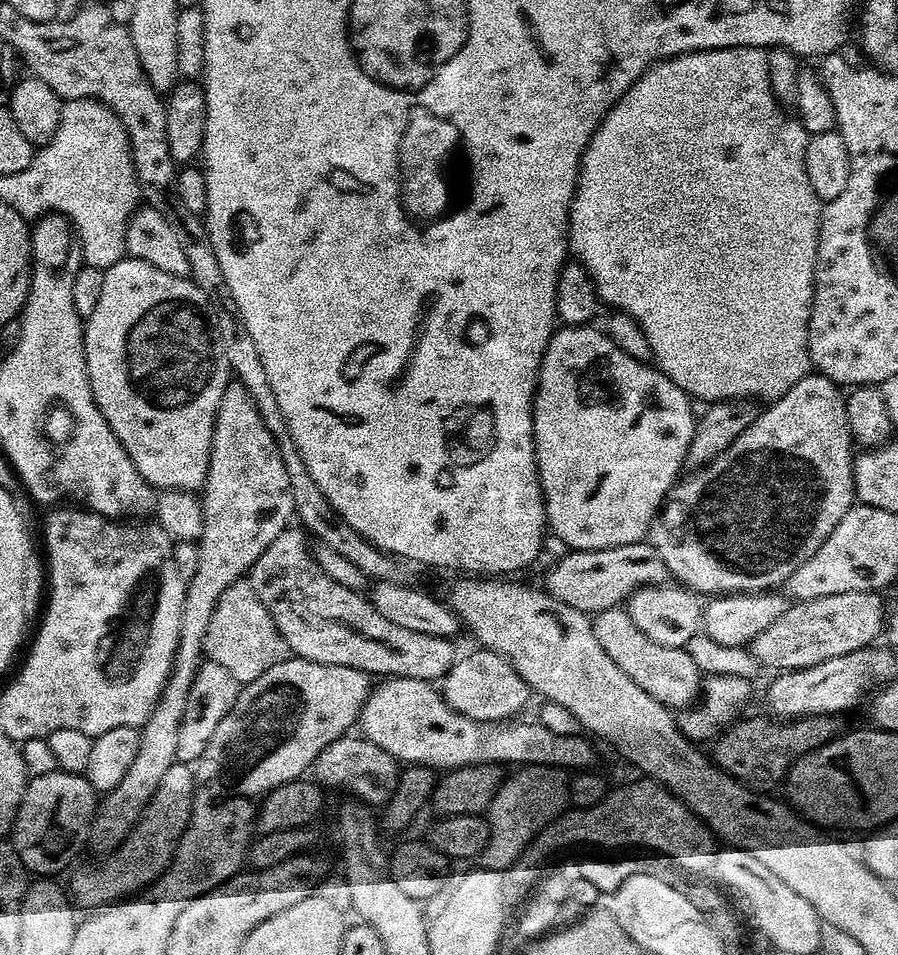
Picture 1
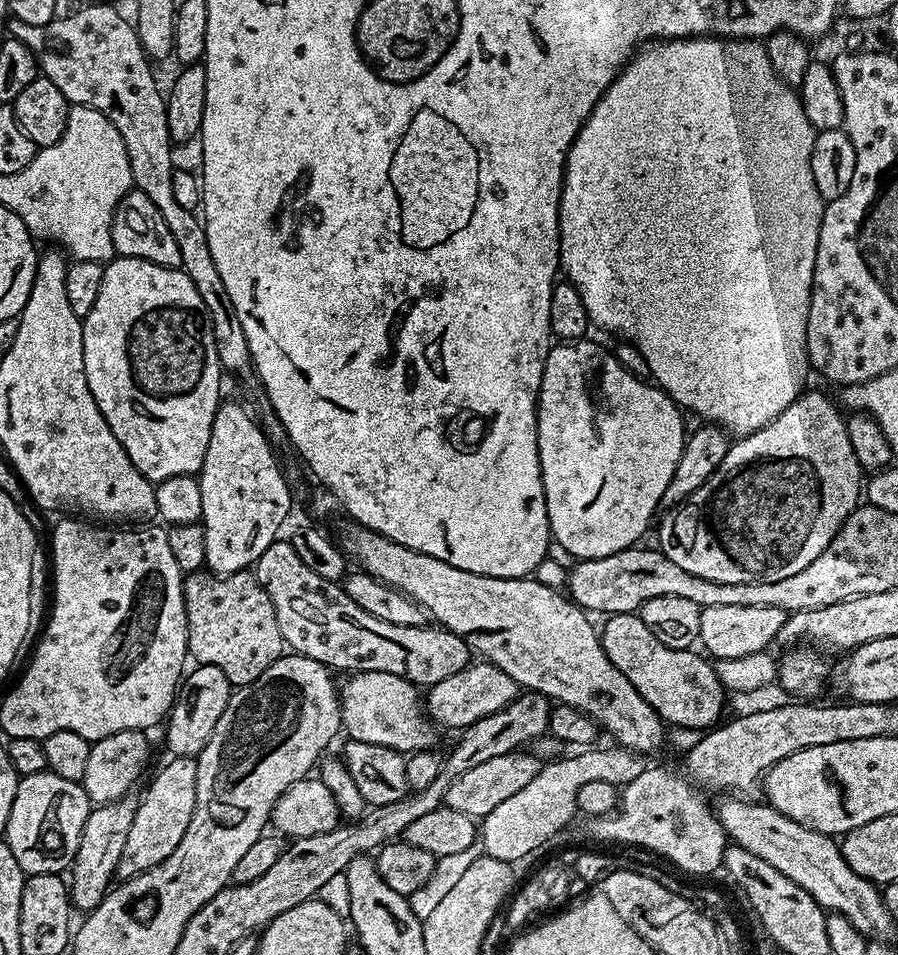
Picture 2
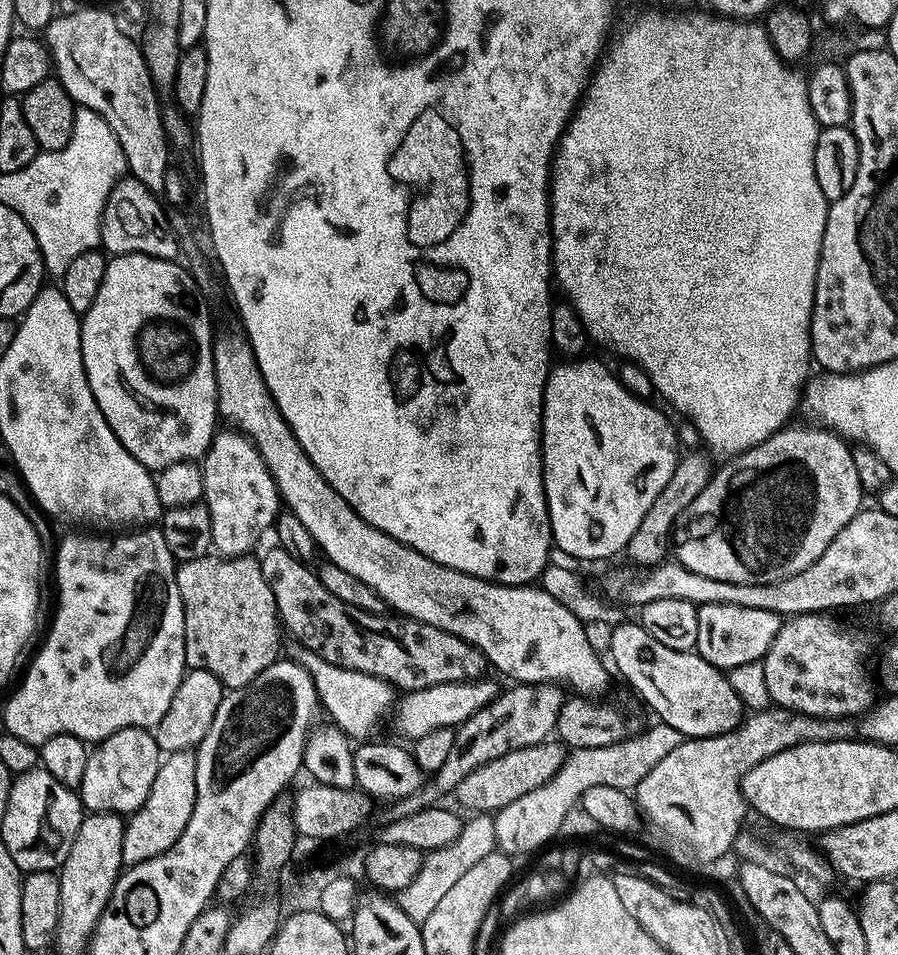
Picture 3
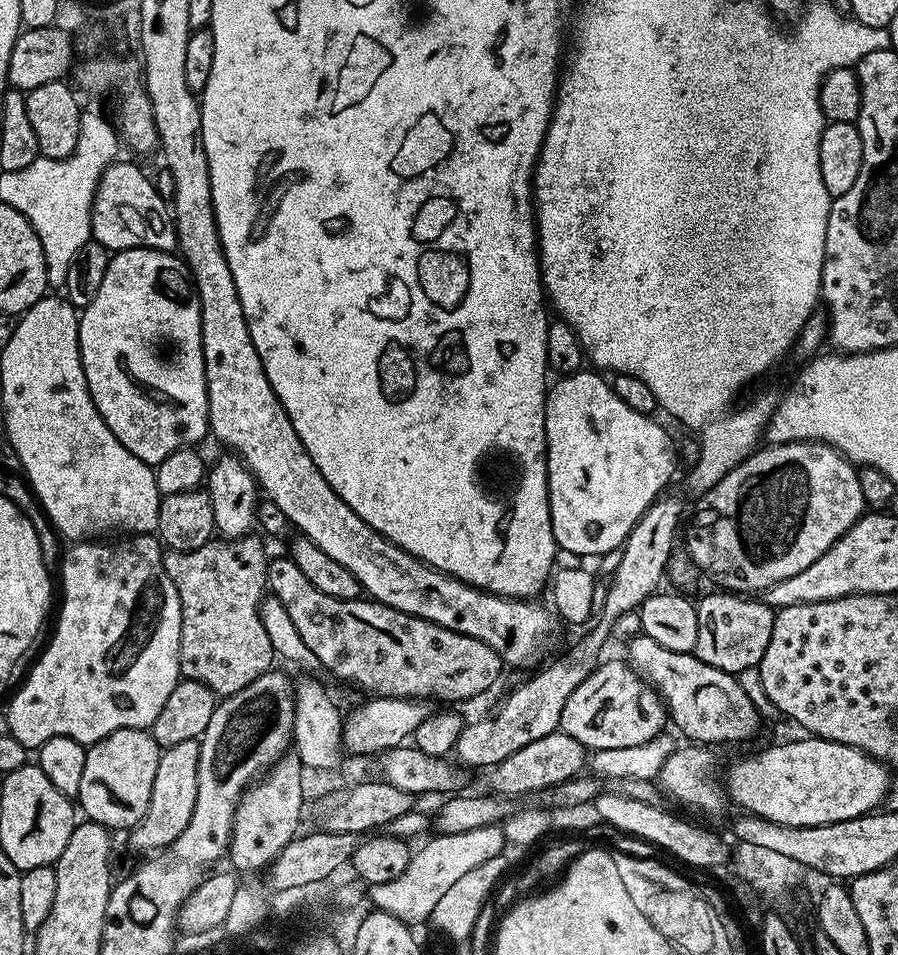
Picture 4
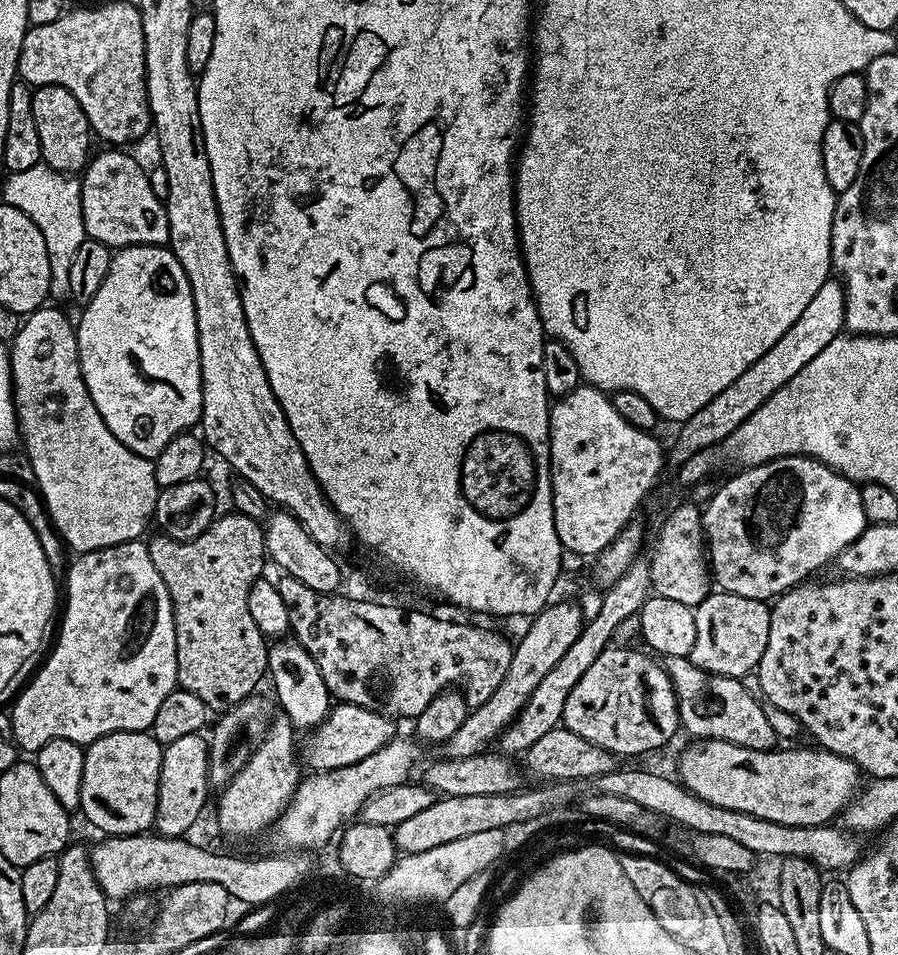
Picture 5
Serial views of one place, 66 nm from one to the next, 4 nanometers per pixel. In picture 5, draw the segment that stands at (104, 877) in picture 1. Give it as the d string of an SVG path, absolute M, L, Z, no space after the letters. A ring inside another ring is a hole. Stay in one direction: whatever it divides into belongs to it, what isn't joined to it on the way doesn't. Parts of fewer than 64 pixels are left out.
M201 733L185 734L174 742L163 745L162 766L158 778L158 802L156 803L155 831L161 836L189 835L196 819L208 804L208 746L209 741Z

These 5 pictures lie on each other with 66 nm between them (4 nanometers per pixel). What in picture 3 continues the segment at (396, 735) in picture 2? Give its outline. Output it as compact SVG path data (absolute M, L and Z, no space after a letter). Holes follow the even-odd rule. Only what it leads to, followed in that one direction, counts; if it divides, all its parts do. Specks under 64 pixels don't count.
M296 642L291 645L290 659L295 664L301 664L310 674L316 693L320 695L320 704L328 711L327 718L333 725L340 728L349 738L356 742L364 742L376 728L380 716L393 711L398 700L397 689L387 684L382 678L362 674L358 670L343 668L337 664L327 664L319 654L311 652L303 644Z

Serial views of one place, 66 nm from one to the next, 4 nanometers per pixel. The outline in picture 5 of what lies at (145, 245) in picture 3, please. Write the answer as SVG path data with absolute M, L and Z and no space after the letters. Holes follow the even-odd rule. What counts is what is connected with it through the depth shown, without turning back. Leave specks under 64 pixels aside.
M128 150L97 151L89 159L80 180L82 218L89 240L97 240L113 250L132 244L167 245L170 226L165 201L155 196L146 168Z

